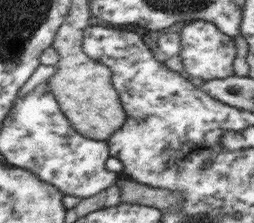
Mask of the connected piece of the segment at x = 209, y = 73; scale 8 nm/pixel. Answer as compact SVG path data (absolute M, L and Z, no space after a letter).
M207 20L186 23L179 33L182 49L181 60L184 74L195 82L224 79L234 74L233 63L236 57L236 44L233 37L221 32L215 24Z

